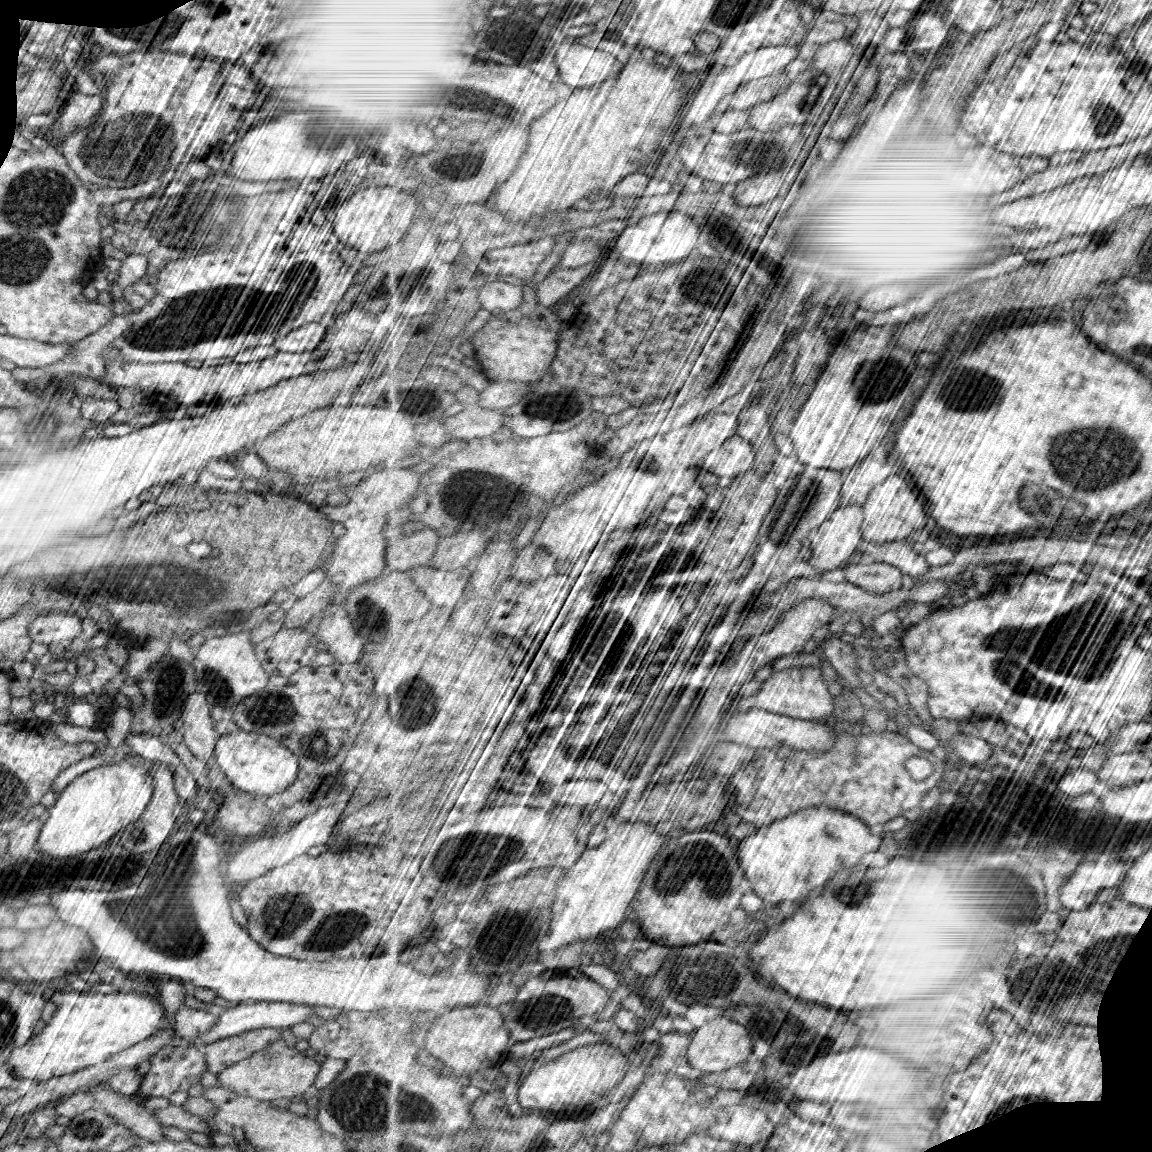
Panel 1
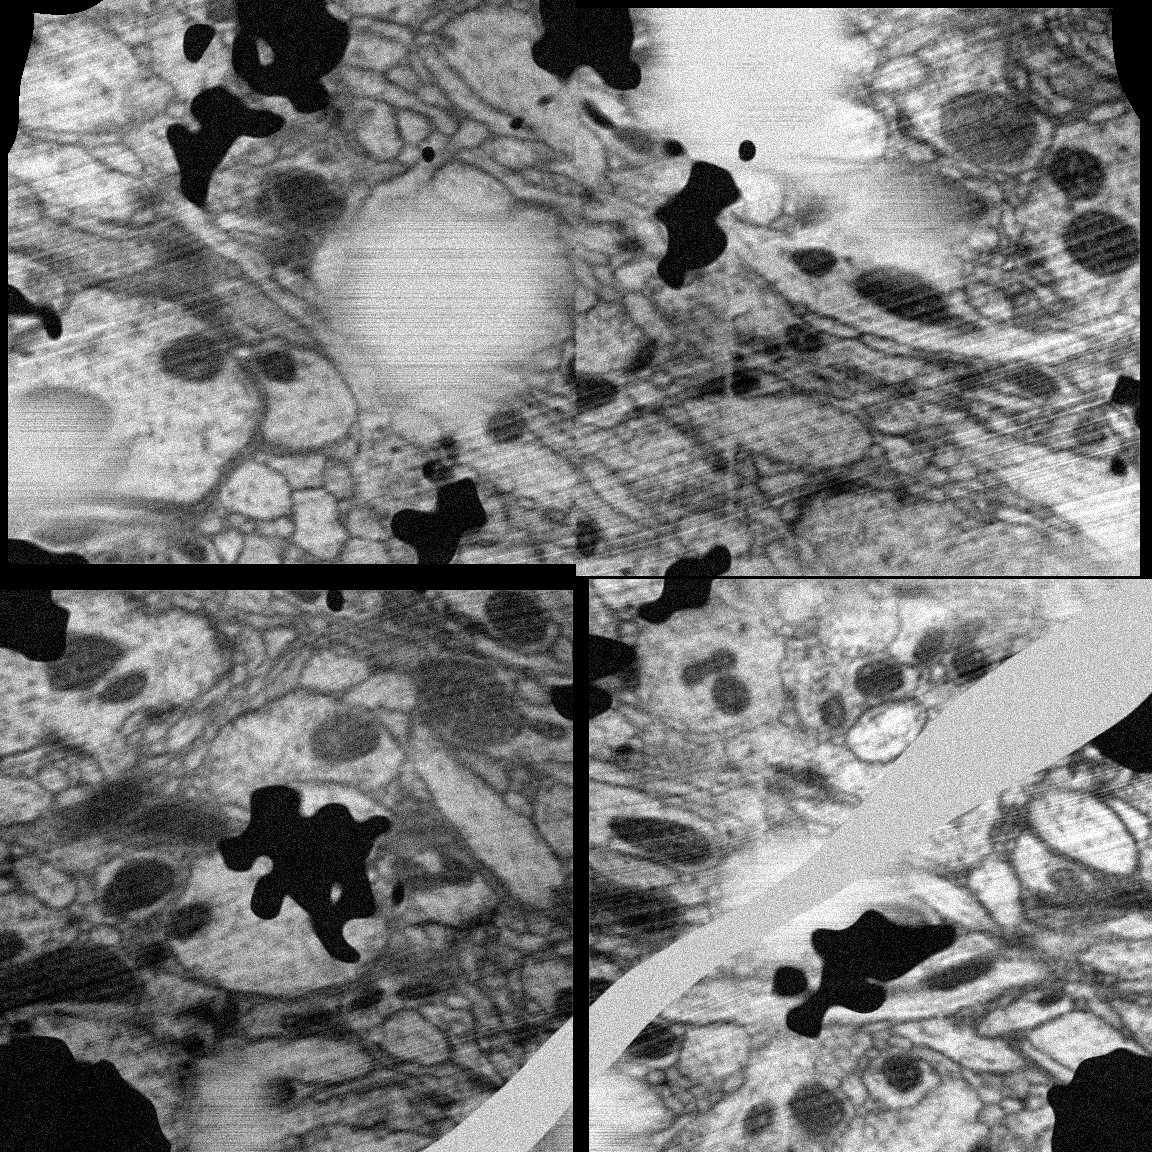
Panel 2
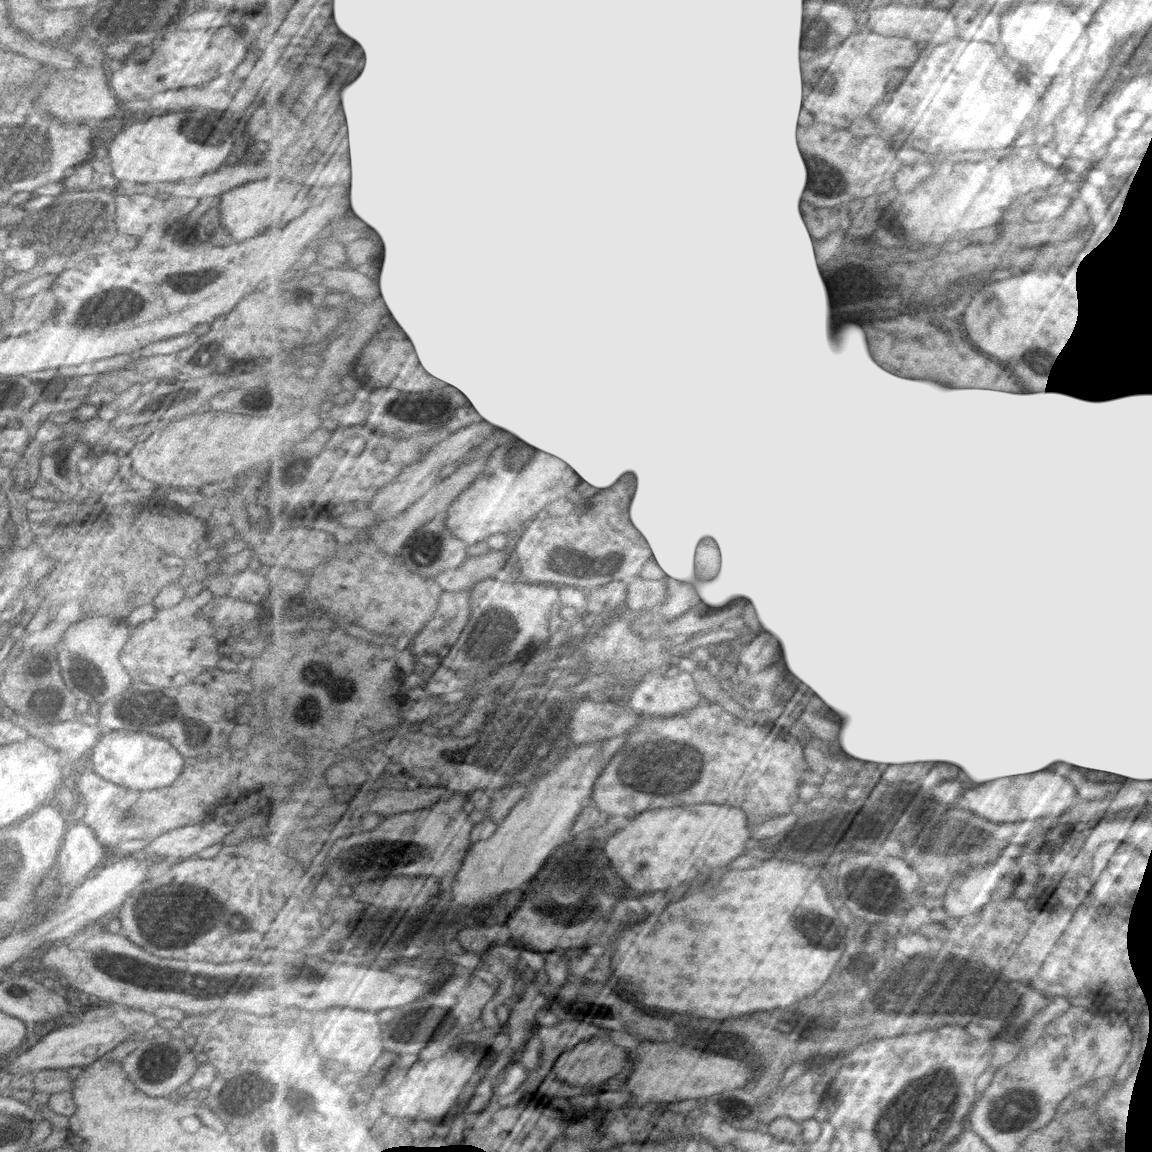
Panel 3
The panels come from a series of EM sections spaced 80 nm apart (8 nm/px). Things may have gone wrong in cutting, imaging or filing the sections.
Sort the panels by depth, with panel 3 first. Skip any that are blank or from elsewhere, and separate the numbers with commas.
3, 2, 1

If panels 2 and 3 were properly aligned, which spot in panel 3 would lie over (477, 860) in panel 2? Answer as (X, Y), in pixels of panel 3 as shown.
(525, 889)

